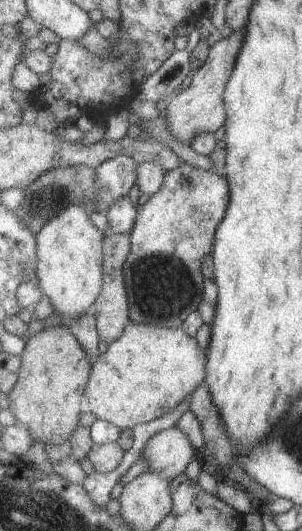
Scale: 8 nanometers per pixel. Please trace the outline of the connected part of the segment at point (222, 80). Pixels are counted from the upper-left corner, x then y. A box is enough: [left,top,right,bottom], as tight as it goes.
[167,28,247,146]

